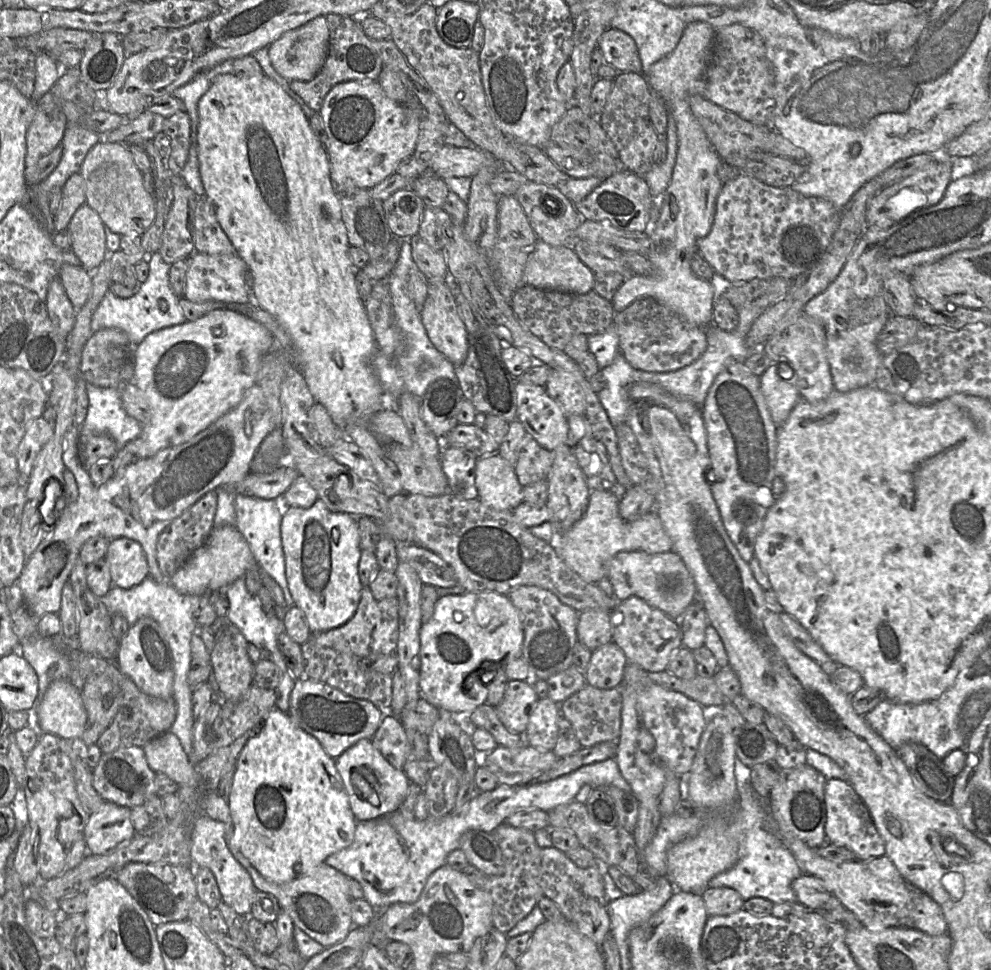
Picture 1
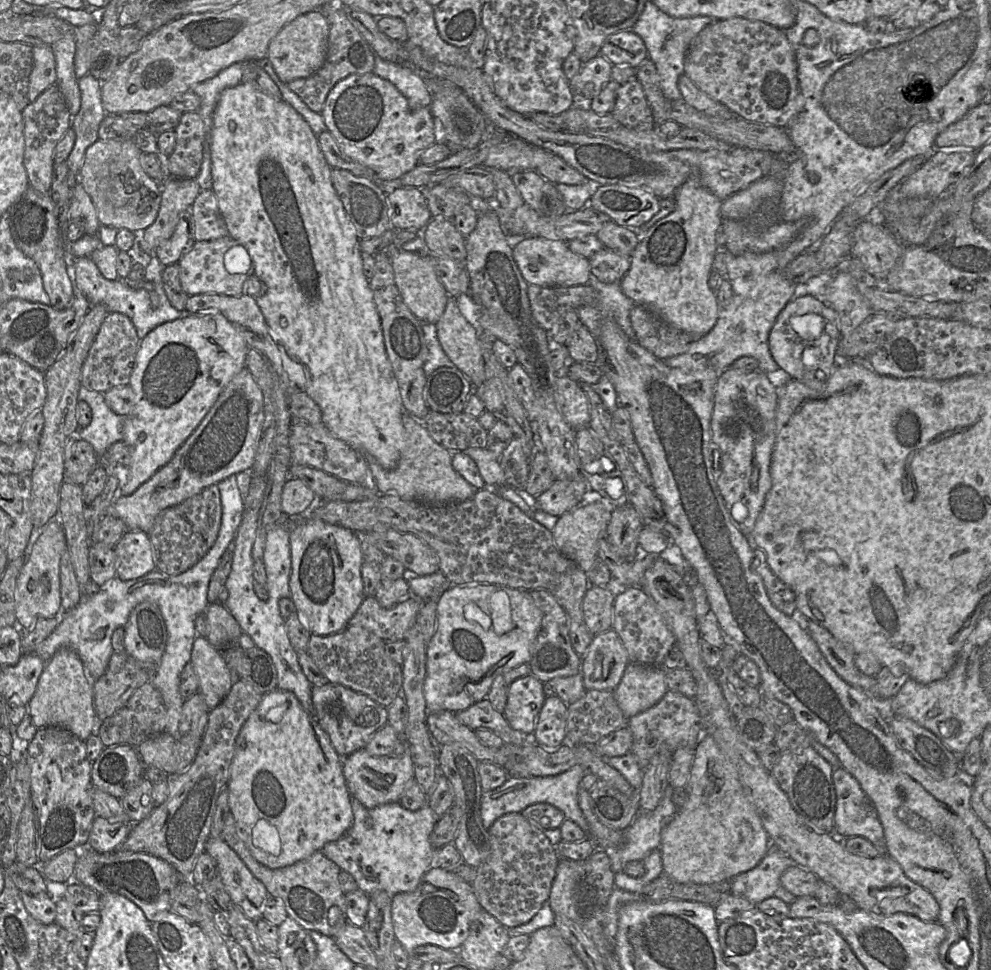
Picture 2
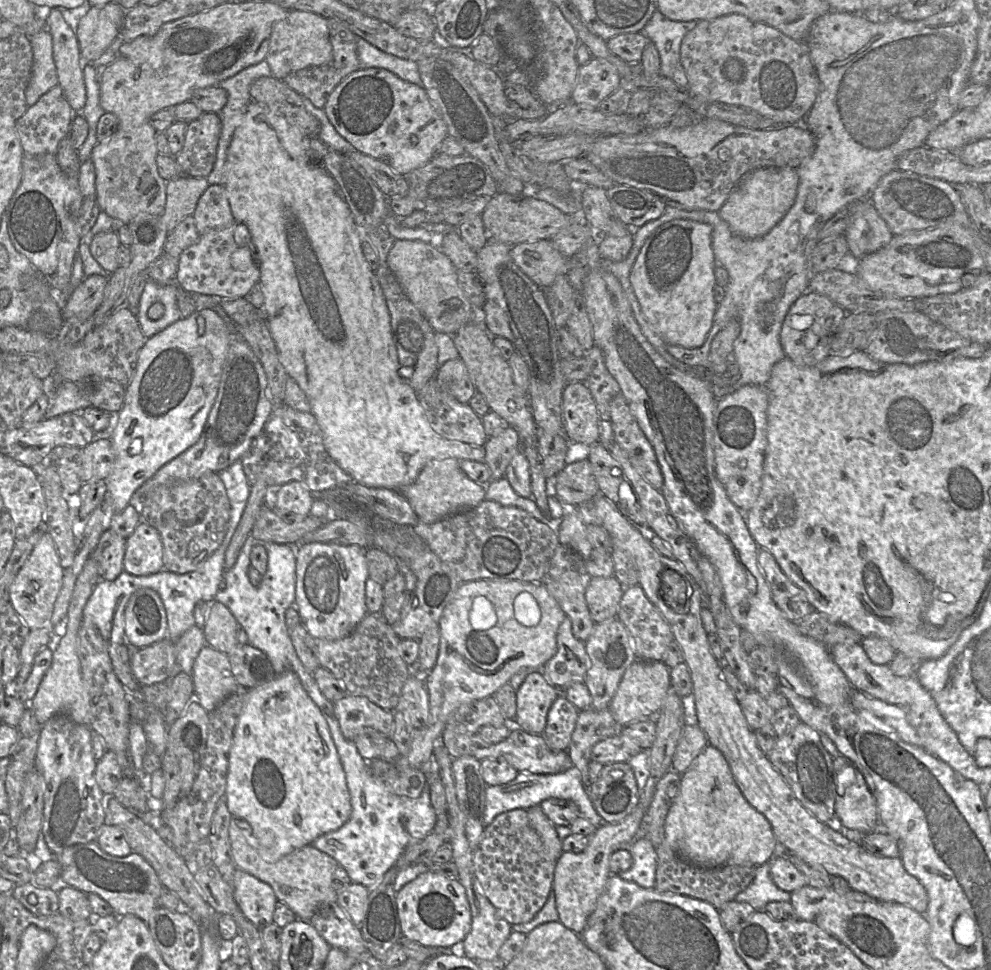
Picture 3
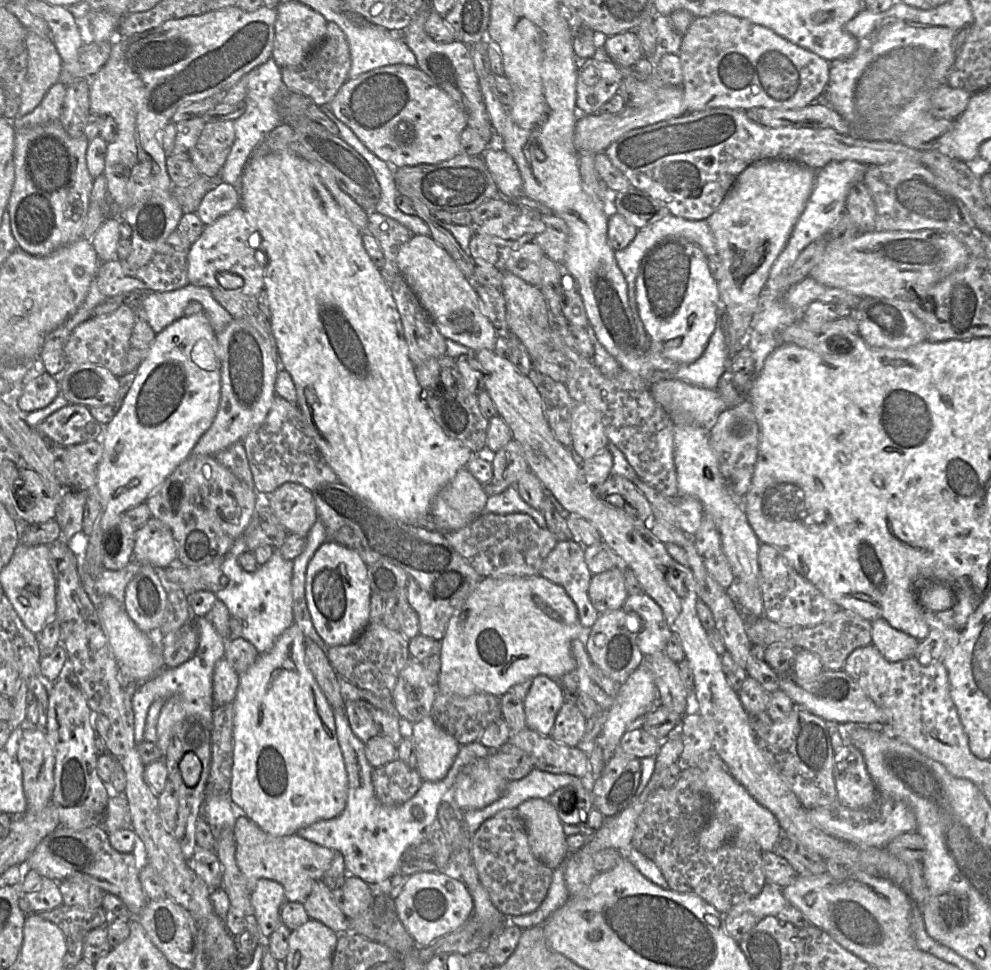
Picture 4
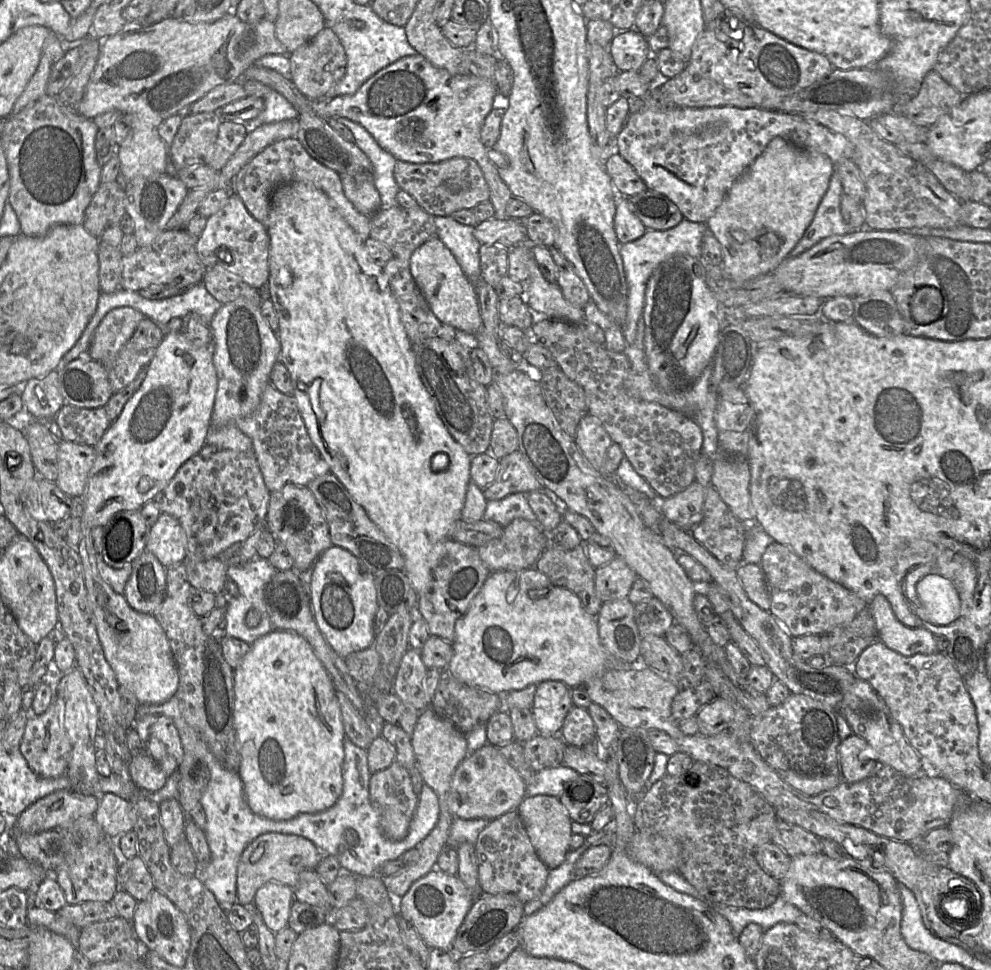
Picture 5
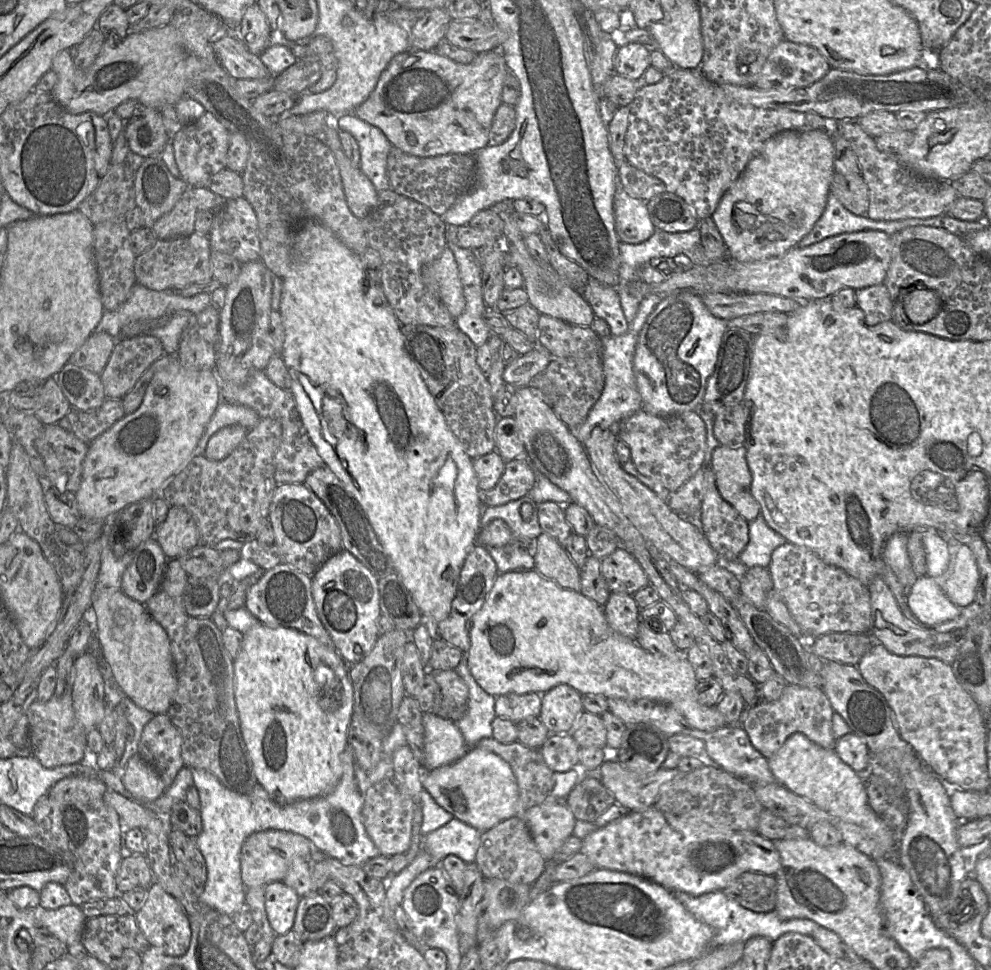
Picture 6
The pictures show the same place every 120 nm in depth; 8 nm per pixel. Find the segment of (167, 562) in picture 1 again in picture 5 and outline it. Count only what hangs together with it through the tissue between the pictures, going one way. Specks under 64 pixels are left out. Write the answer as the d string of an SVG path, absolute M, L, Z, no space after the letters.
M228 449L218 450L209 459L204 459L200 453L189 458L154 501L161 513L174 516L185 530L187 557L205 561L219 557L236 542L243 543L254 531L266 525L270 494L253 449L249 452Z

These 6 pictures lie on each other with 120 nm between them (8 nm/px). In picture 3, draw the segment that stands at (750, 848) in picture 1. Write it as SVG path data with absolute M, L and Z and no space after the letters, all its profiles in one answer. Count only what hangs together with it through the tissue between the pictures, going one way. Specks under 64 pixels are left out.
M770 862L757 866L752 883L742 892L738 893L734 900L746 902L756 911L764 911L770 902L790 902L791 893L778 888L770 874Z

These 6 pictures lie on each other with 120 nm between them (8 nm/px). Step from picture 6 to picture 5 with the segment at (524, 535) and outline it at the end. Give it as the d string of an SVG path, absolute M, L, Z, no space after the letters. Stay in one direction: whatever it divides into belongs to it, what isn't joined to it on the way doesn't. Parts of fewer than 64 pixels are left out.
M518 492L509 494L500 500L487 500L482 519L494 521L505 527L514 519L522 518L529 521L539 531L544 531L543 525L528 503L527 494Z

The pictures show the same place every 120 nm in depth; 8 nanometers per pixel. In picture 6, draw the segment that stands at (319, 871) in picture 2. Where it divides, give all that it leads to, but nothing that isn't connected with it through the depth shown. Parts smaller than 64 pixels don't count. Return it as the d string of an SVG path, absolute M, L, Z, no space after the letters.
M268 829L251 834L241 849L241 877L246 889L283 881L290 864L296 857L309 858L313 854L312 842L301 834Z

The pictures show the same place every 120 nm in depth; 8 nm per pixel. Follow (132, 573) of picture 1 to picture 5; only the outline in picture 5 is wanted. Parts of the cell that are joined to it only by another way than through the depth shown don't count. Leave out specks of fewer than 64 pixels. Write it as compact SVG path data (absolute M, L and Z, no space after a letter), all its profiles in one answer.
M161 513L149 528L145 549L166 568L183 563L187 556L185 530L174 516Z

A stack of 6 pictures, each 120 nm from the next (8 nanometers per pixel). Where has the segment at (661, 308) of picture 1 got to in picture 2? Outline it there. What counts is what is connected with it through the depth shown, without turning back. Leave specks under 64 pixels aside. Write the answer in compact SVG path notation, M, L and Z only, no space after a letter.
M636 304L632 308L630 312L630 321L634 332L633 338L660 360L665 360L685 353L688 350L689 345L696 338L689 333L666 323L651 310L639 304Z

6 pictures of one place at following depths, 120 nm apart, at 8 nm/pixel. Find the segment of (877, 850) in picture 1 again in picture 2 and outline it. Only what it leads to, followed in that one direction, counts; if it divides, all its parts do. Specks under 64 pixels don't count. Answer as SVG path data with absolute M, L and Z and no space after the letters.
M841 766L833 769L832 780L836 793L834 833L844 838L861 836L884 849L883 828L877 811L859 782Z

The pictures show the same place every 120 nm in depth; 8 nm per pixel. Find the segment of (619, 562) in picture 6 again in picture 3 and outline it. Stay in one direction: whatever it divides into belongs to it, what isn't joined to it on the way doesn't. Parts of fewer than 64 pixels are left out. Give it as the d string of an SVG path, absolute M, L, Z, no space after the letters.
M592 577L586 589L586 602L595 623L601 623L617 617L619 603L624 587L618 579L610 577Z

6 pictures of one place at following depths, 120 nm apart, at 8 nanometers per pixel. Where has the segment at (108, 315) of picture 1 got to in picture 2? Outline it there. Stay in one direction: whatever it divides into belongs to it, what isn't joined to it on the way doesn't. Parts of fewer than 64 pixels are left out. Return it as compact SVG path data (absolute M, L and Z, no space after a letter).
M155 254L147 257L146 272L144 282L150 282L154 285L154 292L159 297L159 305L153 307L151 304L151 291L145 288L131 289L128 287L128 281L122 279L108 280L99 271L91 257L75 258L75 289L76 292L82 293L91 306L103 305L108 313L118 312L128 316L134 324L137 335L142 340L150 331L157 326L179 319L186 312L175 309L170 303L164 289L162 274L166 266L164 266Z

